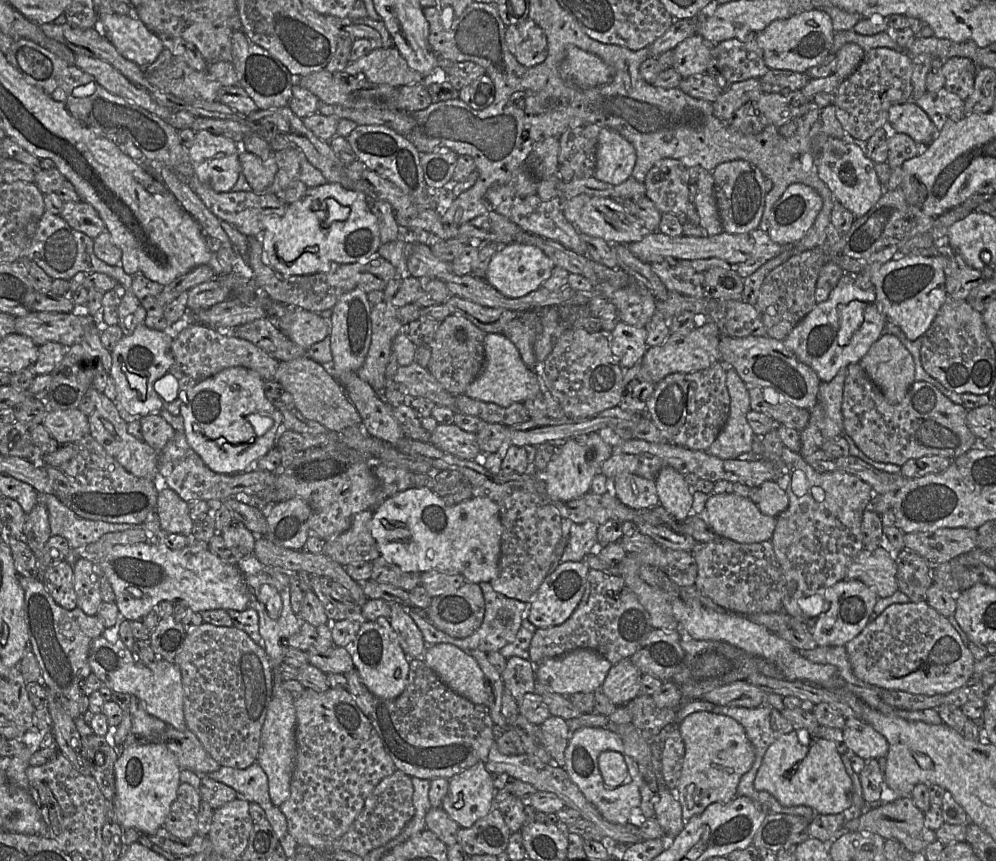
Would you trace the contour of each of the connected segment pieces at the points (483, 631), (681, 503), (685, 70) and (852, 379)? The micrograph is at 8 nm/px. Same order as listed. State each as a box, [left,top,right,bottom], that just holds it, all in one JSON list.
[[452,582,529,653],[655,467,693,521],[672,33,713,79],[842,362,979,466]]

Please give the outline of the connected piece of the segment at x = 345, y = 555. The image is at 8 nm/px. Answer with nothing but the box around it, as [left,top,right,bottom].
[323,510,380,566]

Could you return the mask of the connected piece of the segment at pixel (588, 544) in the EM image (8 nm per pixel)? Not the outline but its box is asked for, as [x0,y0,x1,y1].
[562,521,600,561]

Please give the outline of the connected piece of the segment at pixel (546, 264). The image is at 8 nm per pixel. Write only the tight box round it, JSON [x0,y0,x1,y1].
[485,242,554,298]

